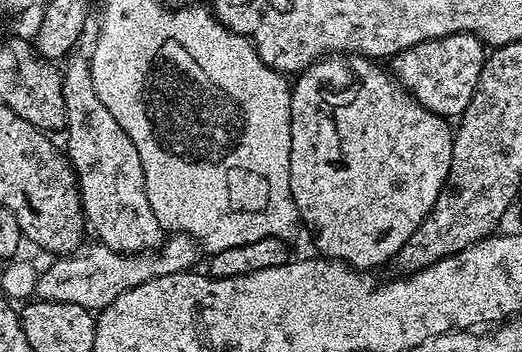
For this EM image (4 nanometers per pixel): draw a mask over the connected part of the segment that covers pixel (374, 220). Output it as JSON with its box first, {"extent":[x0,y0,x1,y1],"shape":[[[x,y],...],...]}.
{"extent":[291,53,453,269],"shape":[[[334,53],[318,59],[317,62],[305,68],[296,76],[291,90],[291,197],[297,206],[300,222],[305,223],[317,234],[317,247],[322,256],[330,261],[348,263],[358,269],[373,269],[380,263],[385,263],[396,256],[397,250],[419,229],[419,225],[431,213],[443,185],[447,181],[447,173],[451,169],[451,153],[453,152],[452,126],[448,127],[446,120],[440,115],[423,109],[409,95],[409,92],[393,78],[384,66],[374,60],[356,53]]]}

